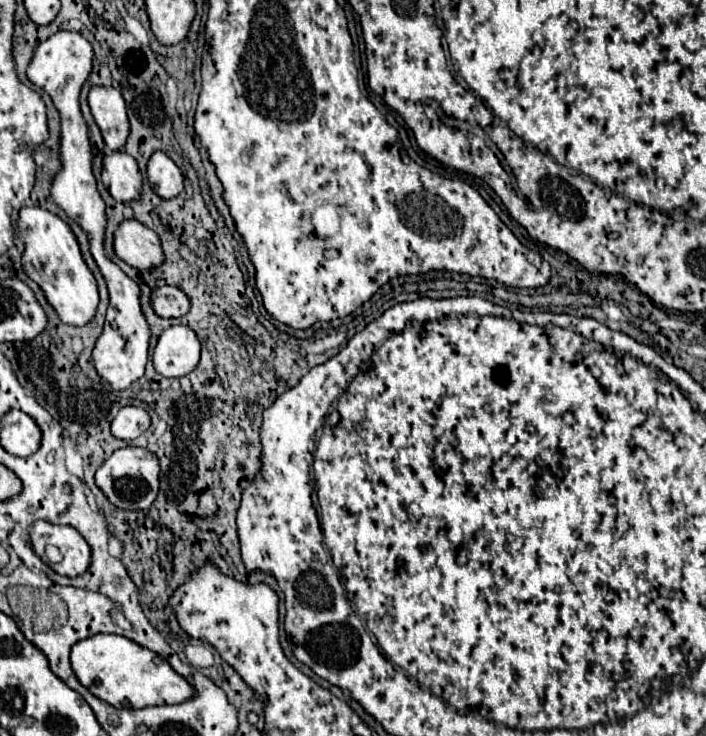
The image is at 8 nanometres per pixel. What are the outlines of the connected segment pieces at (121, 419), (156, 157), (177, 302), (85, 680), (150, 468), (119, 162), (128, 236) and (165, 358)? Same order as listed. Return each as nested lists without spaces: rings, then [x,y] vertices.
[[[124,407],[120,409],[120,413],[114,417],[110,431],[116,439],[122,441],[132,441],[138,435],[142,435],[146,429],[150,427],[150,417],[142,407]]]
[[[156,151],[148,161],[148,181],[158,197],[172,199],[182,191],[182,171],[176,167],[176,163],[166,155]]]
[[[170,285],[154,289],[150,295],[150,301],[152,301],[154,313],[166,319],[182,317],[190,309],[190,299],[186,299],[184,291],[178,291],[178,287],[170,287]]]
[[[98,633],[94,637],[74,643],[70,651],[70,665],[78,681],[92,695],[118,709],[142,709],[164,703],[172,705],[182,703],[194,695],[192,685],[184,677],[180,677],[162,657],[122,635]]]
[[[124,447],[124,449],[114,451],[102,463],[94,479],[100,491],[108,497],[108,501],[114,507],[128,509],[128,511],[140,511],[140,509],[148,509],[152,501],[156,499],[158,475],[160,475],[160,467],[158,467],[158,459],[154,453],[150,453],[148,449],[140,449],[140,447]]]
[[[126,151],[106,153],[102,157],[102,183],[120,203],[138,199],[142,189],[142,175],[138,171],[136,159]]]
[[[124,219],[114,233],[116,255],[136,267],[150,269],[162,263],[162,245],[158,235],[136,219]]]
[[[186,325],[168,327],[154,349],[154,369],[162,377],[188,375],[200,361],[200,341]]]

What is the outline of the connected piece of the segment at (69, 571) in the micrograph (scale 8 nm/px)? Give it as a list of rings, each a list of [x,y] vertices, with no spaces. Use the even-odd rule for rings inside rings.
[[[36,521],[30,527],[30,545],[34,553],[58,575],[78,577],[90,565],[90,547],[82,539],[82,535],[78,535],[78,531],[74,531],[72,527],[54,525],[48,521]],[[46,545],[58,547],[64,559],[60,563],[50,563],[44,553]]]

